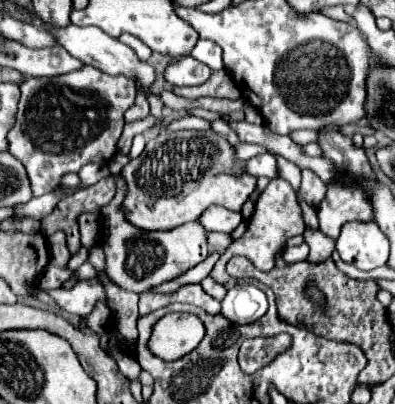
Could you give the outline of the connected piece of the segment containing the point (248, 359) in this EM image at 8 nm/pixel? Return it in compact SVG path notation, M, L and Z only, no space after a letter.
M274 335L274 337L244 341L238 355L241 369L247 374L252 374L266 367L276 355L280 355L290 347L290 341L292 337L288 335Z

